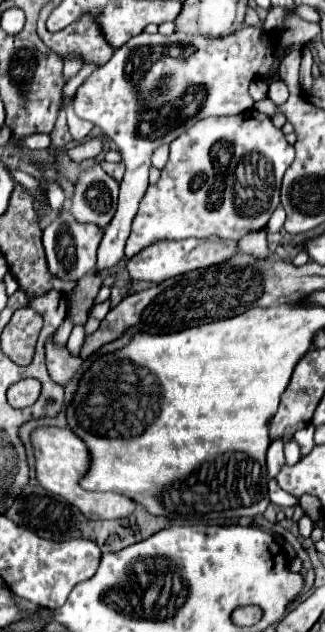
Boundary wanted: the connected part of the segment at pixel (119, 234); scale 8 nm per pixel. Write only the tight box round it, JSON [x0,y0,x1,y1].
[73,28,275,272]

